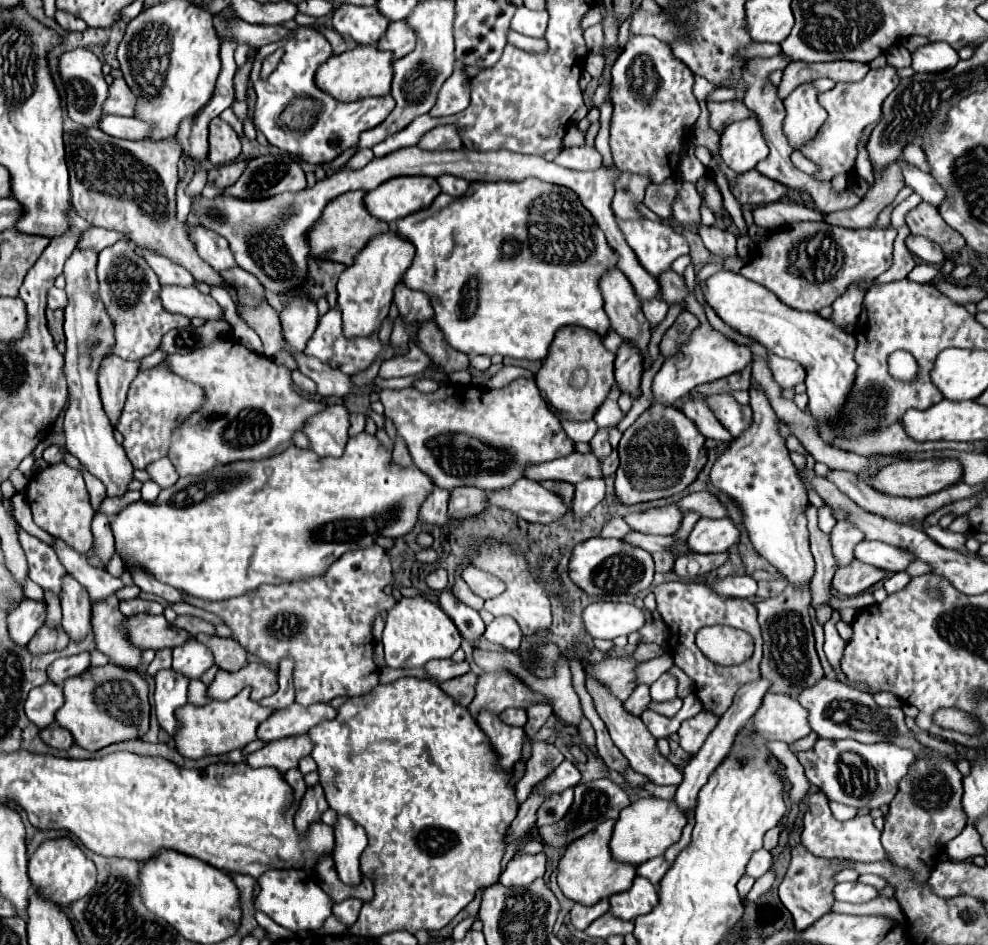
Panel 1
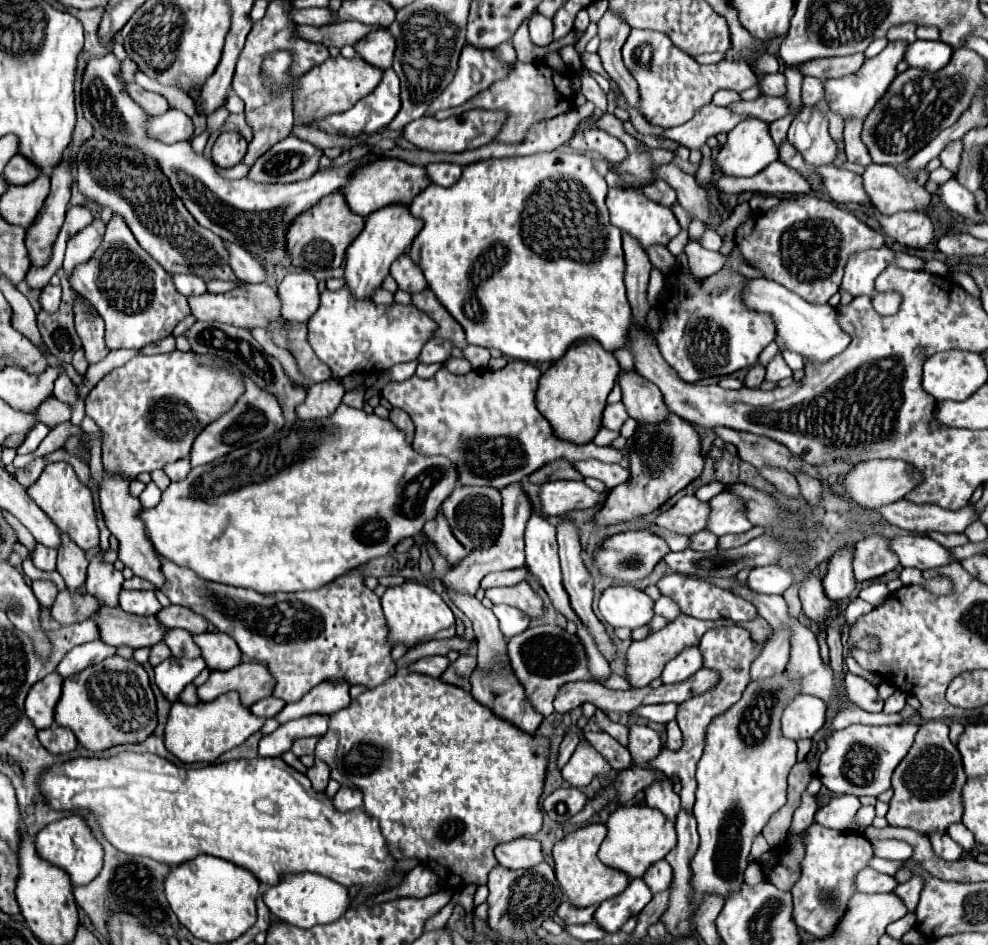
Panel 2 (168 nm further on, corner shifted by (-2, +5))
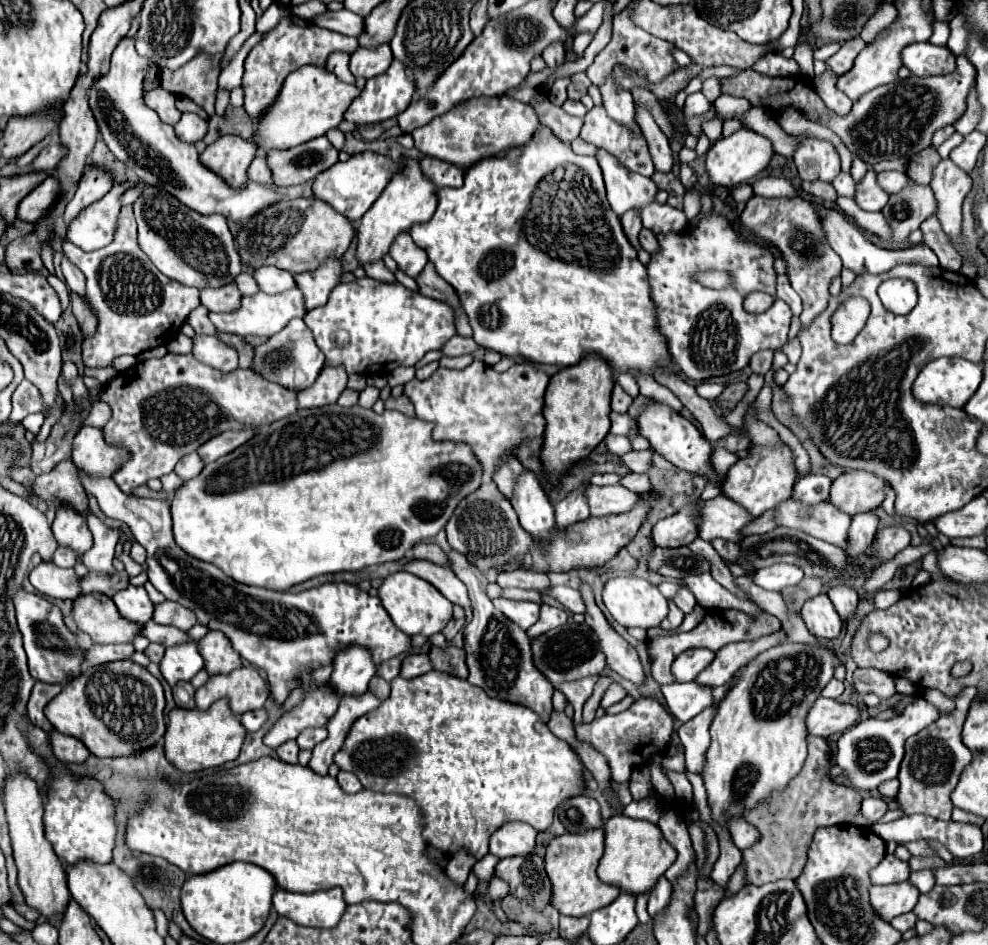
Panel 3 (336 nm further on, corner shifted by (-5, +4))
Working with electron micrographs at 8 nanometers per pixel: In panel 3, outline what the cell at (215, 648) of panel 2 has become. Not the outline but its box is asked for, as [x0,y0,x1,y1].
[198,632,242,674]

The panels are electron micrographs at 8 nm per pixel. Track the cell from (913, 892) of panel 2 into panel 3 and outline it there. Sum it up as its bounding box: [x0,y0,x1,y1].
[910,870,936,892]

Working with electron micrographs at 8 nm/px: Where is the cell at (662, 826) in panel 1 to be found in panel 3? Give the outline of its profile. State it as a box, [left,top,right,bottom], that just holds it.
[596,814,676,896]

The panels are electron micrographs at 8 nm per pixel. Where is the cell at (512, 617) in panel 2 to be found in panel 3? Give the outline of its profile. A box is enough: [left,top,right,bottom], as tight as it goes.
[494,598,540,630]

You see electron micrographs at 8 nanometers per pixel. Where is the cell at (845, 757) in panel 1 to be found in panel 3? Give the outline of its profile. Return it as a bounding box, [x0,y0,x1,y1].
[834,698,940,790]

